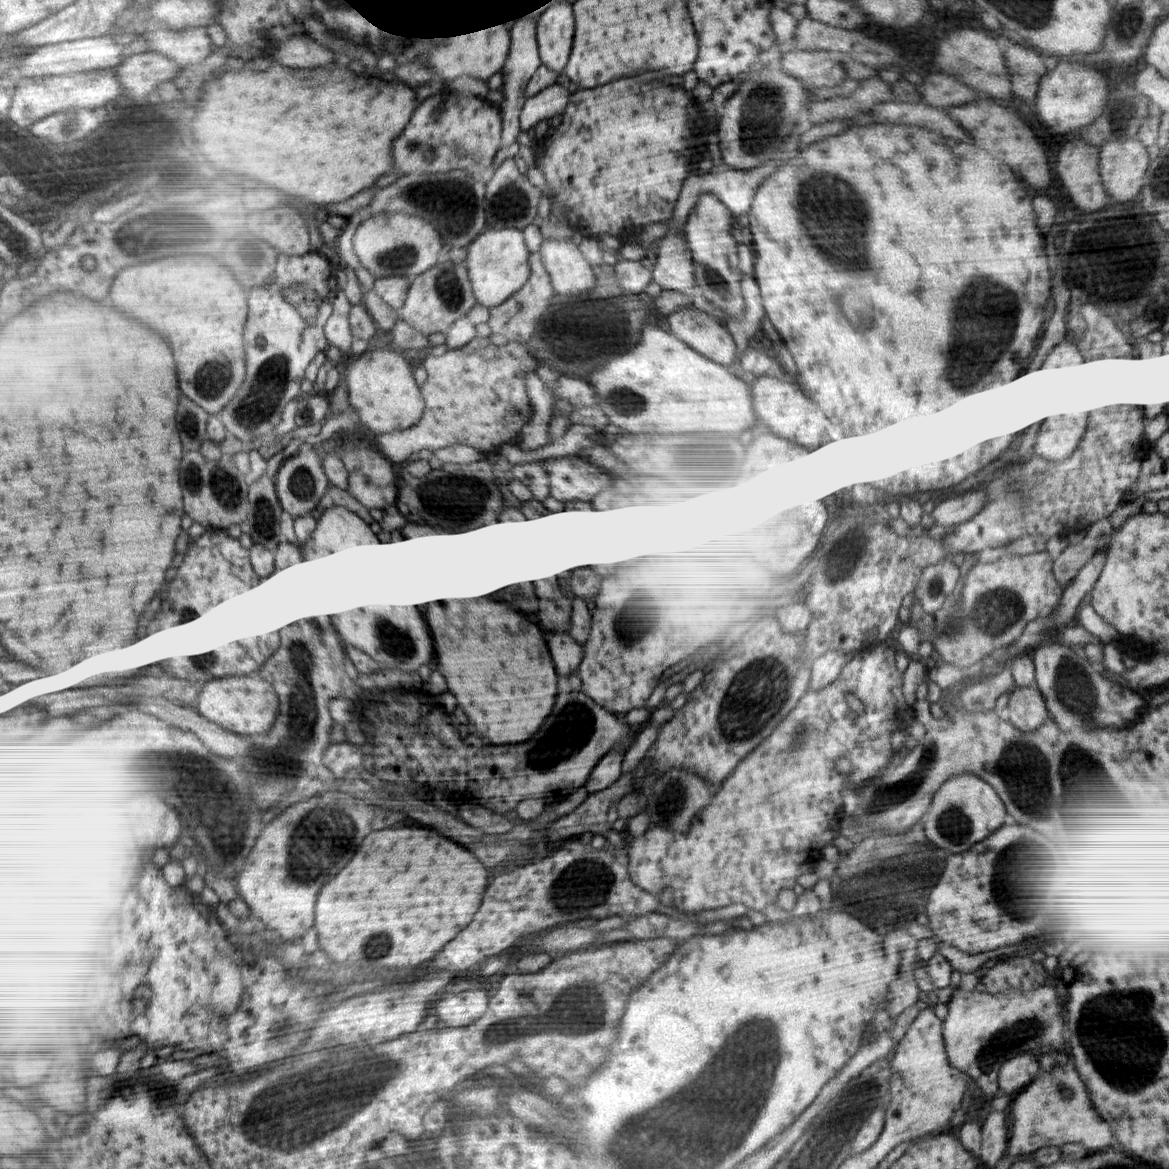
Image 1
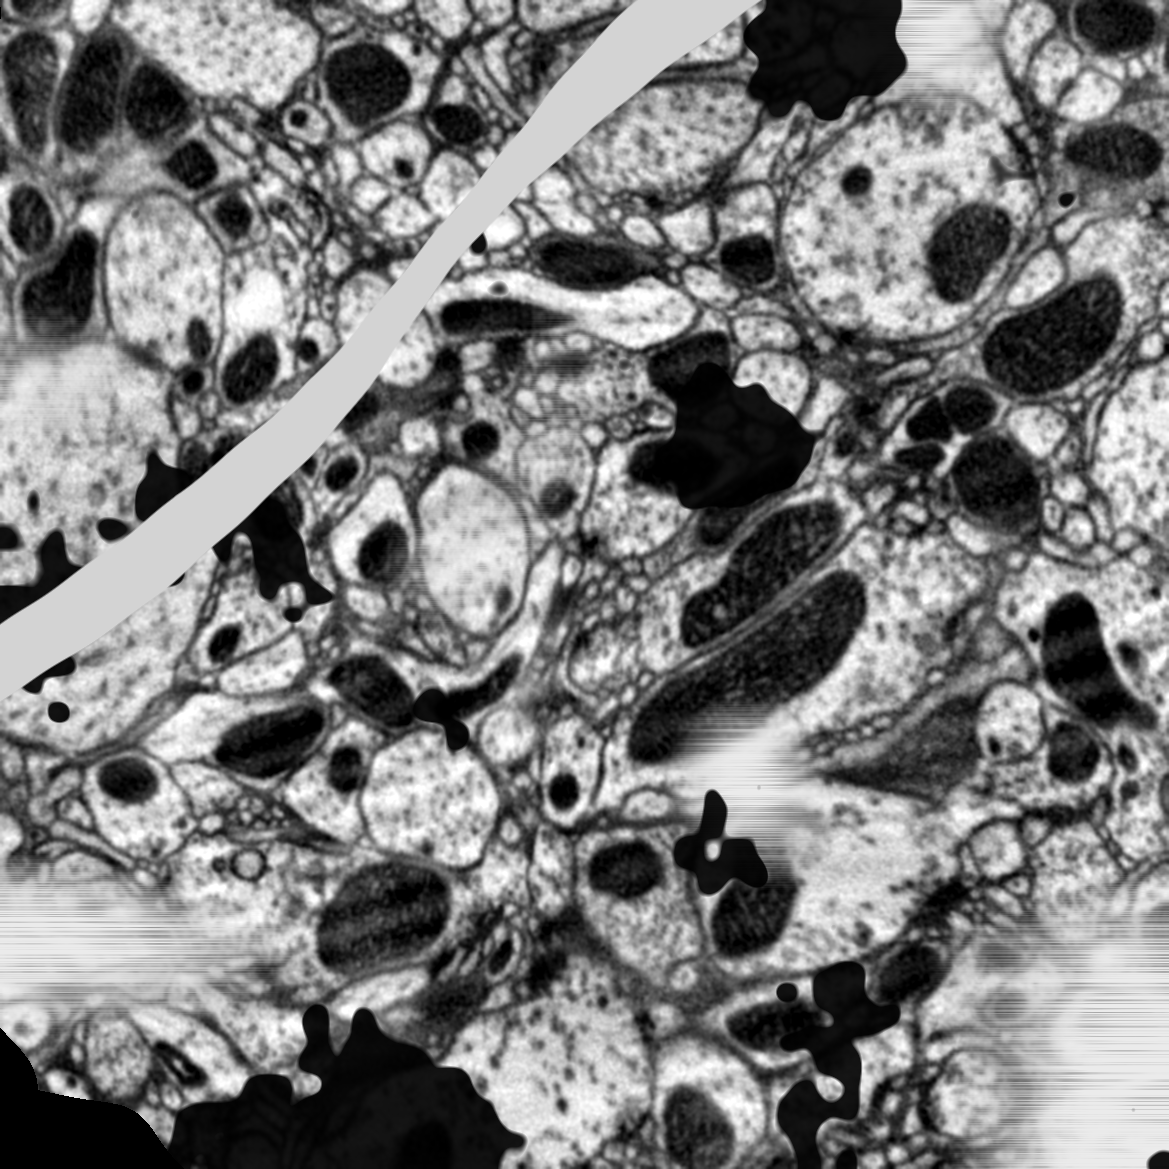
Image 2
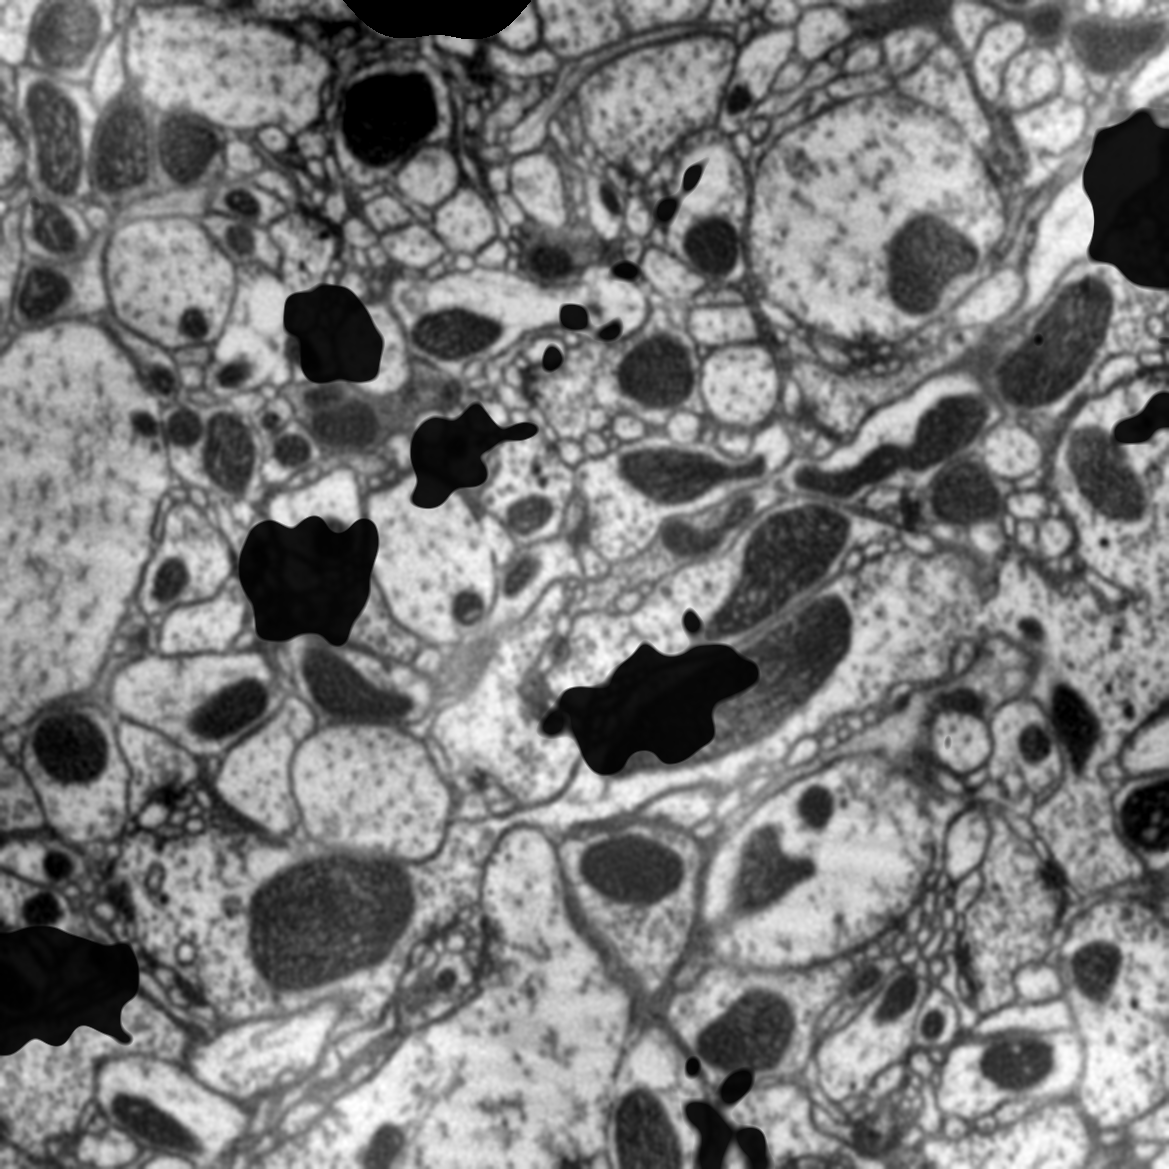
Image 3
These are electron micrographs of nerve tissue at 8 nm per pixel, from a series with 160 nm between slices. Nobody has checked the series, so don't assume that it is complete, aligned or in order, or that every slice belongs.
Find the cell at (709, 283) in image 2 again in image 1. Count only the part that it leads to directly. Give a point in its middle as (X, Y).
(705, 334)

